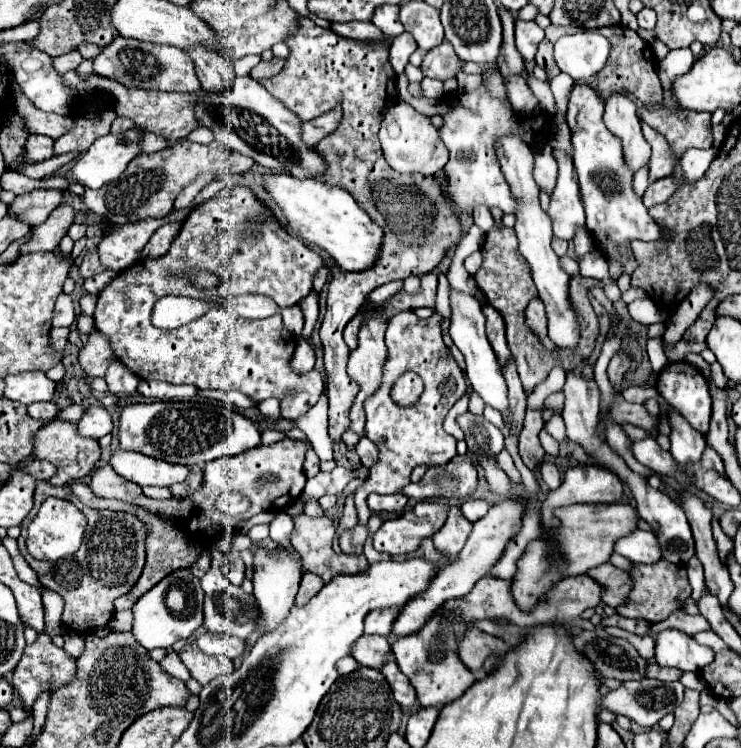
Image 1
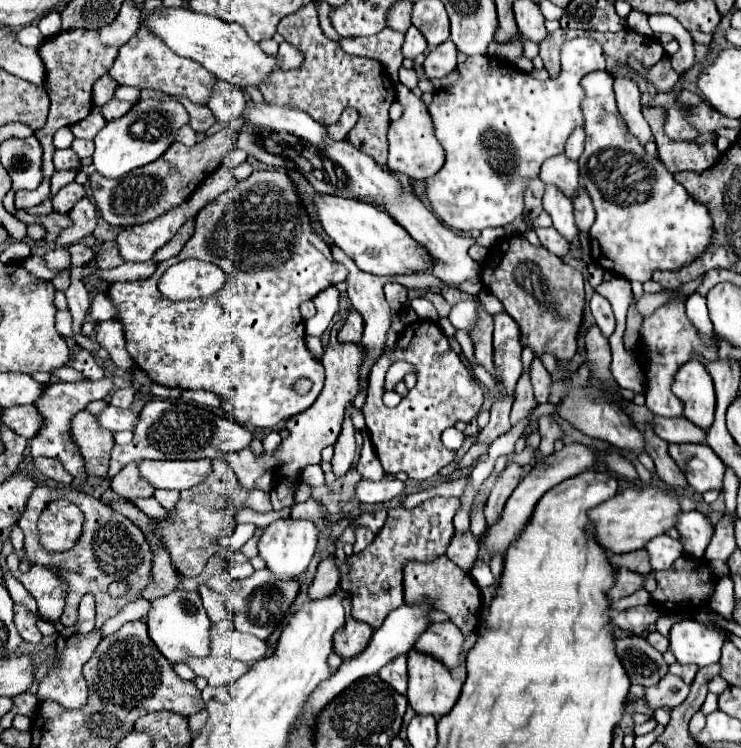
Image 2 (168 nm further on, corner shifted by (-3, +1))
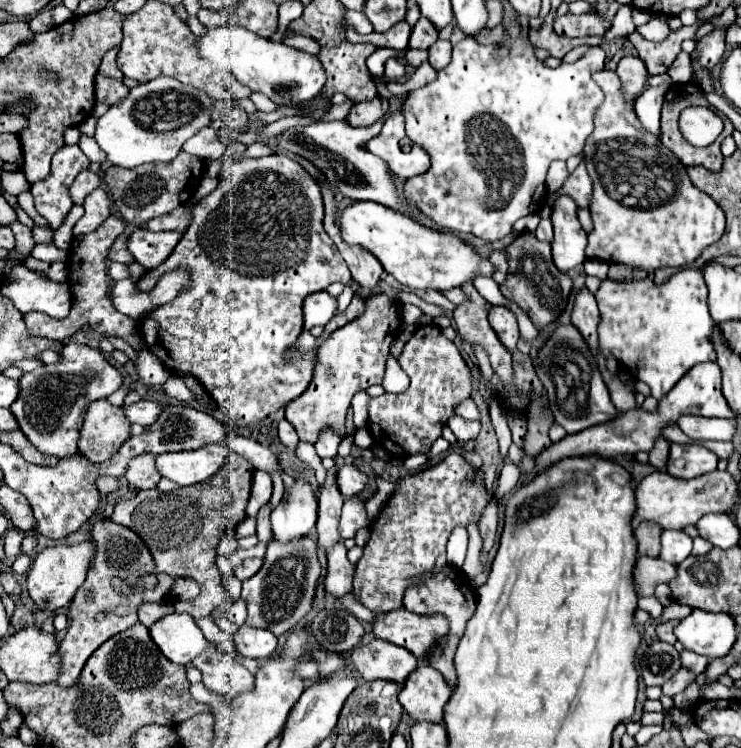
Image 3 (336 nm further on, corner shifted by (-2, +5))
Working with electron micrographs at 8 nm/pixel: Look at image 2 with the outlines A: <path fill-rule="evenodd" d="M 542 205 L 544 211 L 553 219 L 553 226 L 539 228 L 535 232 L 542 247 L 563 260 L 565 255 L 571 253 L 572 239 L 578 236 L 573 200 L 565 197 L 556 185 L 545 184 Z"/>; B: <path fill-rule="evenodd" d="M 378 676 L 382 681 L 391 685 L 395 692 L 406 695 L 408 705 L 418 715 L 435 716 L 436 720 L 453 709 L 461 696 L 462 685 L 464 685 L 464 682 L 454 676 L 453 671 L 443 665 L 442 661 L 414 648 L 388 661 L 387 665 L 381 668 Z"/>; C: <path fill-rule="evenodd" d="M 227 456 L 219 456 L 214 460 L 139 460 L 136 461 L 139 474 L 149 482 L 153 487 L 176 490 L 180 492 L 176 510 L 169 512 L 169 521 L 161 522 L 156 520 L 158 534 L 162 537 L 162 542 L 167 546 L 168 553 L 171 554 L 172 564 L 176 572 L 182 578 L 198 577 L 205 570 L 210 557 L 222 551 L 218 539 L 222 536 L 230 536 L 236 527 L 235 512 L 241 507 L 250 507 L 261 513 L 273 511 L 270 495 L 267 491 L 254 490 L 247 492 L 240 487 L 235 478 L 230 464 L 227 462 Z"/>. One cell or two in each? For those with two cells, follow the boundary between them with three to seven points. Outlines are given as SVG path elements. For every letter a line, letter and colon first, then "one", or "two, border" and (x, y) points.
A: two, border (551, 226), (561, 234), (570, 243)
B: two, border (406, 653), (407, 674), (406, 694)
C: two, border (211, 460), (211, 471), (208, 474), (197, 484), (179, 491)

